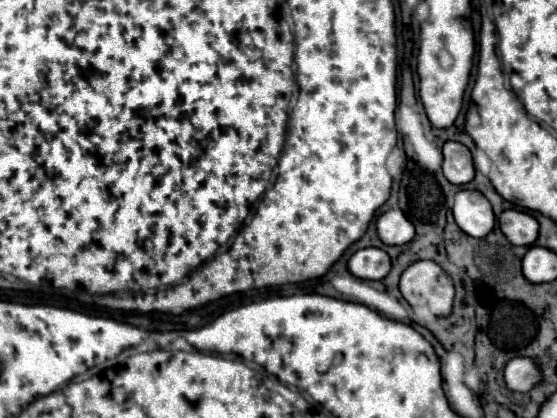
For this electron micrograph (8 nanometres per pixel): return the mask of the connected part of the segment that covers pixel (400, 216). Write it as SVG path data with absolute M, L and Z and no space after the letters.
M395 208L395 210L383 212L377 218L377 234L385 244L401 246L413 240L415 226L411 224L411 220L405 216L403 210Z

